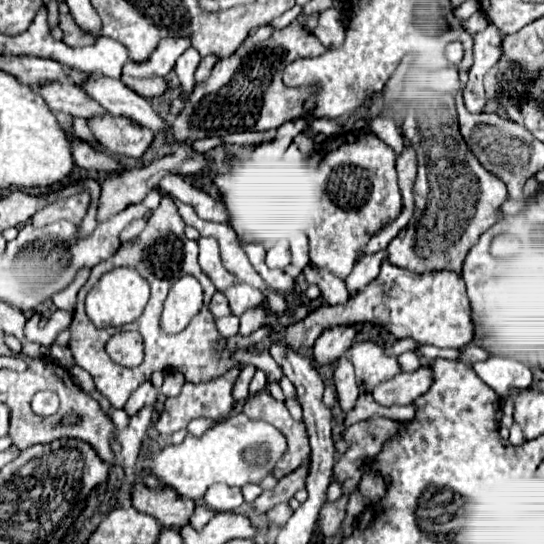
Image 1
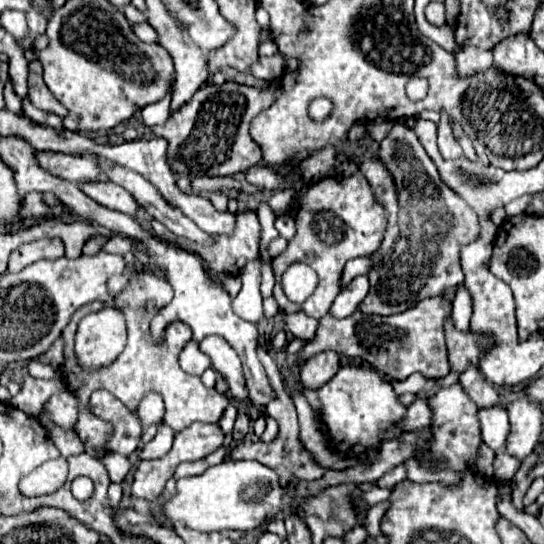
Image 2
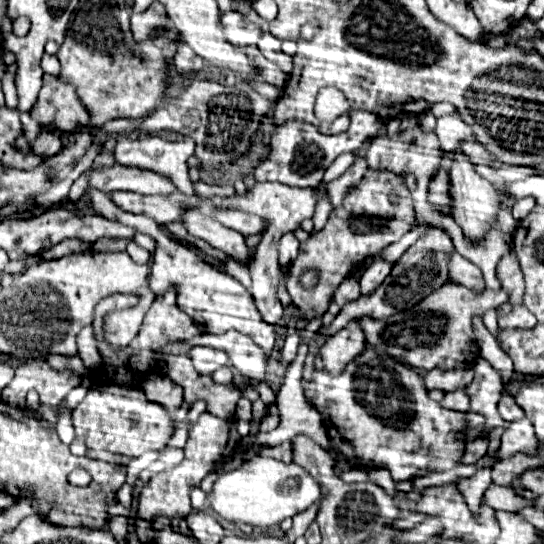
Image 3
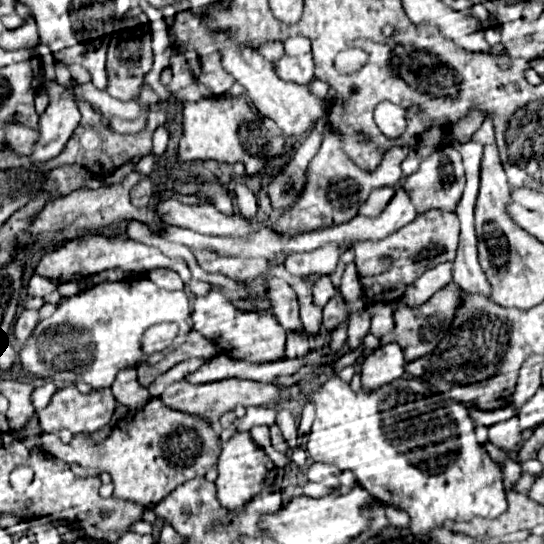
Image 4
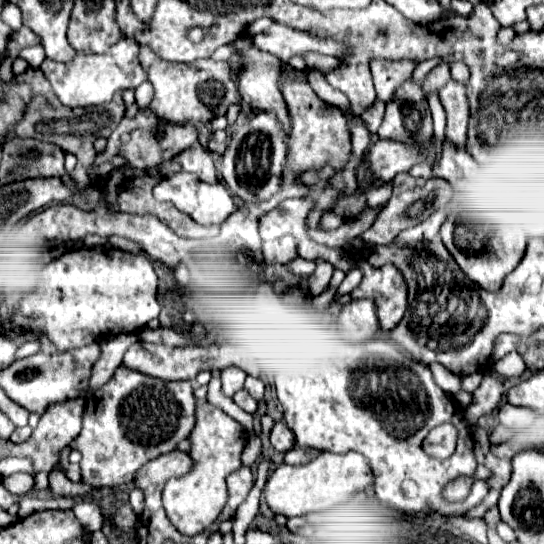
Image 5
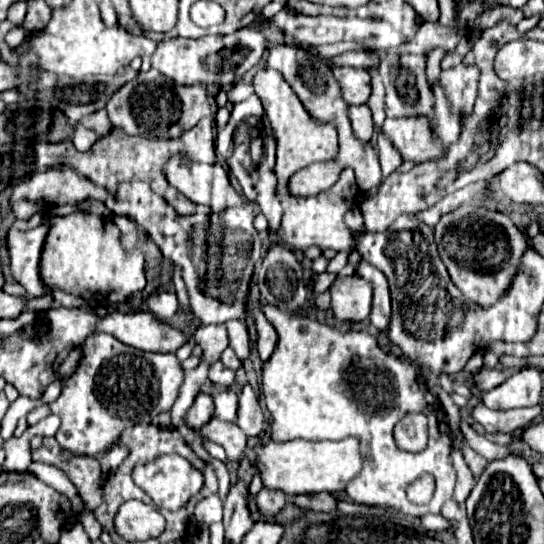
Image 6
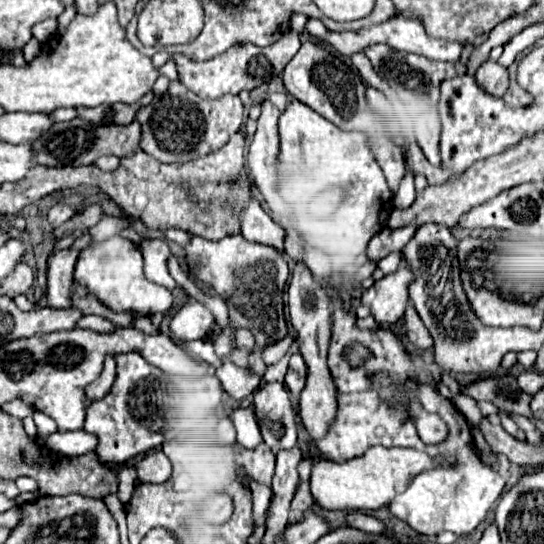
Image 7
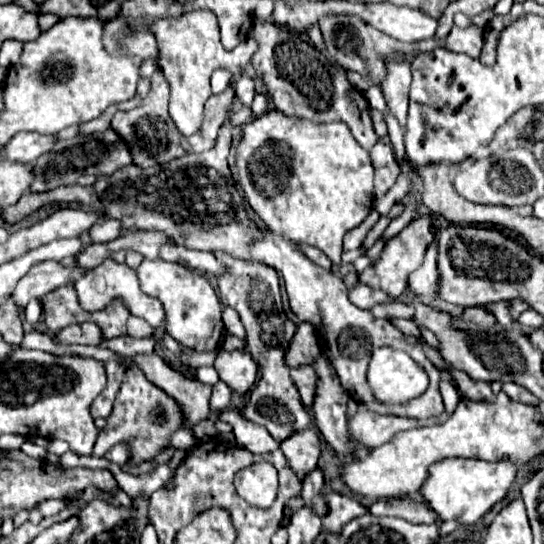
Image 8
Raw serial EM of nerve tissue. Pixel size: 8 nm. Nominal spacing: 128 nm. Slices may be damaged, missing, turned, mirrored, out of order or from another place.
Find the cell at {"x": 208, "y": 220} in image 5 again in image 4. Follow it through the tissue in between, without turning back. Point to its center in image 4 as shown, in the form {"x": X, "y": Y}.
{"x": 206, "y": 220}

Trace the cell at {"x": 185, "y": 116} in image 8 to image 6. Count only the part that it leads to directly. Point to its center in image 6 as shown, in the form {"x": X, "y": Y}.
{"x": 186, "y": 63}

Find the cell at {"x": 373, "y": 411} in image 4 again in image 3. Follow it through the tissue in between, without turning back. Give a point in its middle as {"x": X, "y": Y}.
{"x": 379, "y": 412}

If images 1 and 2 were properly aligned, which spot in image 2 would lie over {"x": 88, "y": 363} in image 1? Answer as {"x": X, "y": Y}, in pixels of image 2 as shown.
{"x": 67, "y": 416}

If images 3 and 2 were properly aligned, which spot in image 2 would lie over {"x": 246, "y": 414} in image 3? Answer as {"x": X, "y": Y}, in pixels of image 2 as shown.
{"x": 231, "y": 418}

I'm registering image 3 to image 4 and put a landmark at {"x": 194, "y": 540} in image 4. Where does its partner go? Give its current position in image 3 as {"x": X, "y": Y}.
{"x": 164, "y": 508}

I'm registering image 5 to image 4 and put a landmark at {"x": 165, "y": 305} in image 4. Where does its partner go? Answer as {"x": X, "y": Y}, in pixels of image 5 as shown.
{"x": 132, "y": 273}

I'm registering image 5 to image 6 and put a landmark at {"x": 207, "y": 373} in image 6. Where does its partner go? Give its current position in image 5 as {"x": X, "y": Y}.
{"x": 229, "y": 396}

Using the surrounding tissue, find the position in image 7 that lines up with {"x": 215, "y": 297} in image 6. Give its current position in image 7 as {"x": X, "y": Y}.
{"x": 241, "y": 314}

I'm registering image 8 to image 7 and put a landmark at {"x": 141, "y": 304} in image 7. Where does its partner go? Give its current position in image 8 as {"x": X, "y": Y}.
{"x": 135, "y": 318}

